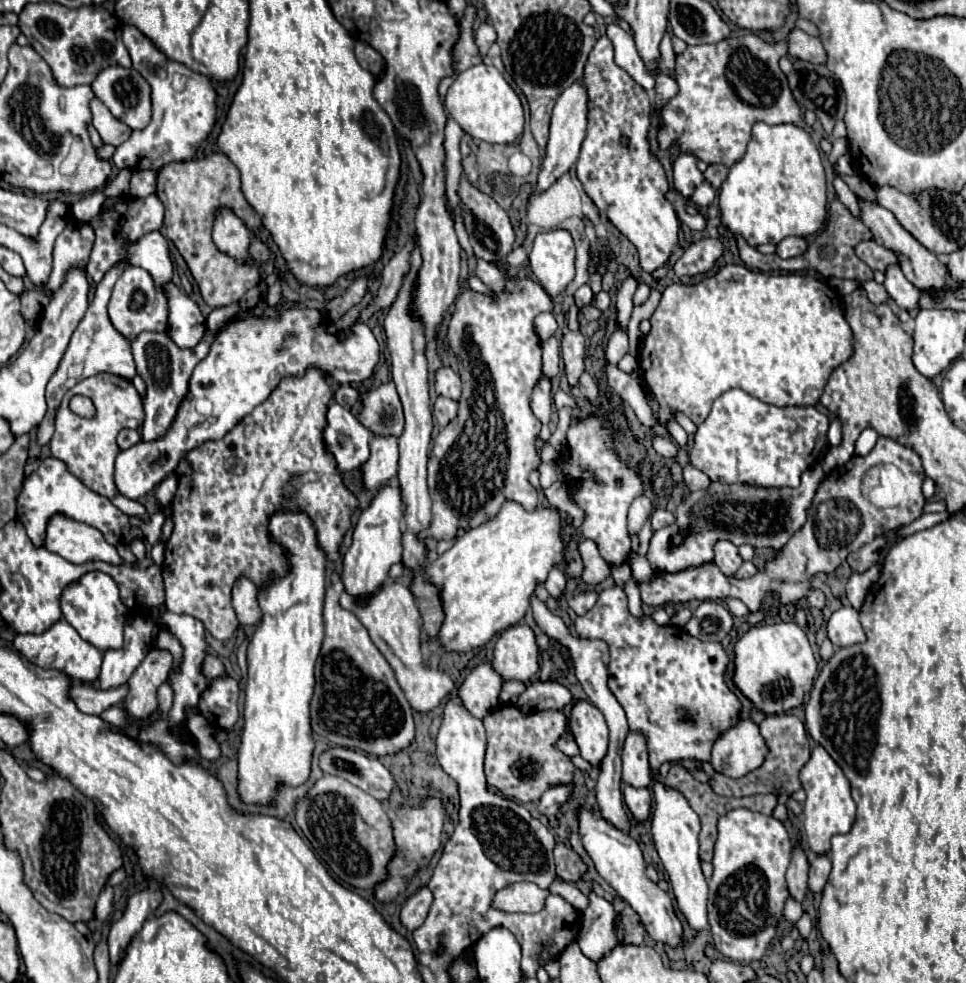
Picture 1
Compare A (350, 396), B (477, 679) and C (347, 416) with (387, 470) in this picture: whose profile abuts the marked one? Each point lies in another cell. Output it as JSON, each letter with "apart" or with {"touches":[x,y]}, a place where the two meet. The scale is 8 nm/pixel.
{"A":"apart","B":"apart","C":{"touches":[370,453]}}

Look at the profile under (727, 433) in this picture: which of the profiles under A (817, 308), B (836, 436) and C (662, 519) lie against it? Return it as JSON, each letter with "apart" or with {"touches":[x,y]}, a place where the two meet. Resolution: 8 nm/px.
{"A":{"touches":[754,397]},"B":{"touches":[827,433]},"C":"apart"}

